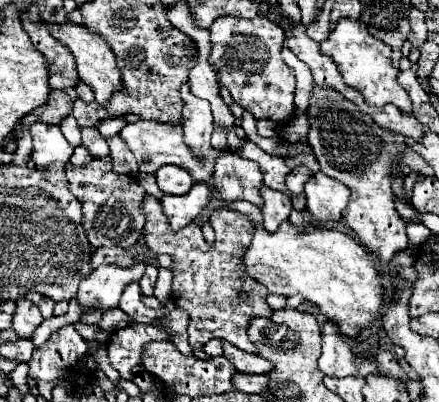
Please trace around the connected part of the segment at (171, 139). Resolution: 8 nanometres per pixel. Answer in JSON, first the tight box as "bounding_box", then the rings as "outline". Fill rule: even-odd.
{"bounding_box":[119,120,219,182],"outline":[[[139,120],[139,122],[131,122],[127,124],[119,136],[123,138],[123,142],[129,146],[129,150],[133,152],[137,164],[139,164],[139,172],[147,172],[147,174],[153,174],[157,172],[161,166],[165,164],[173,164],[173,166],[179,166],[183,170],[187,170],[195,182],[211,182],[213,178],[213,164],[215,164],[215,158],[219,156],[219,150],[211,150],[211,154],[207,154],[207,162],[199,162],[191,150],[185,146],[183,142],[183,130],[181,130],[181,124],[163,124],[163,122],[153,122],[153,120]]]}

